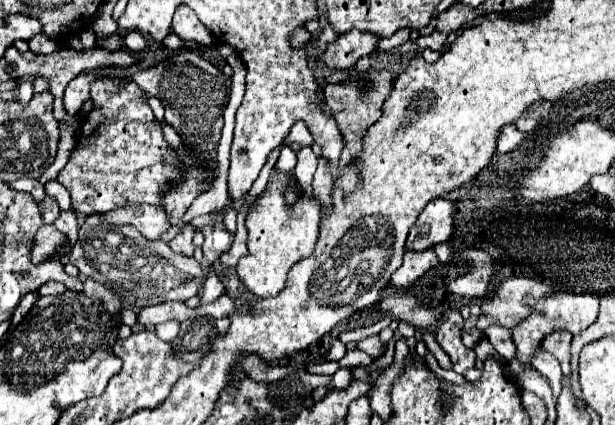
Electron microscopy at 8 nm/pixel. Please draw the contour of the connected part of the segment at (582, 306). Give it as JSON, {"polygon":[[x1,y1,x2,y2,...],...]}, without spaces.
{"polygon":[[557,291,555,295,547,295,547,299,537,303,535,311,527,319,523,319,523,323,519,323,511,329,513,343,517,347,517,355,521,359,529,361,535,355,535,351,541,347,541,339,553,331,567,329,569,333,581,333,597,319,597,311,599,311,599,297,595,297,591,293]]}

